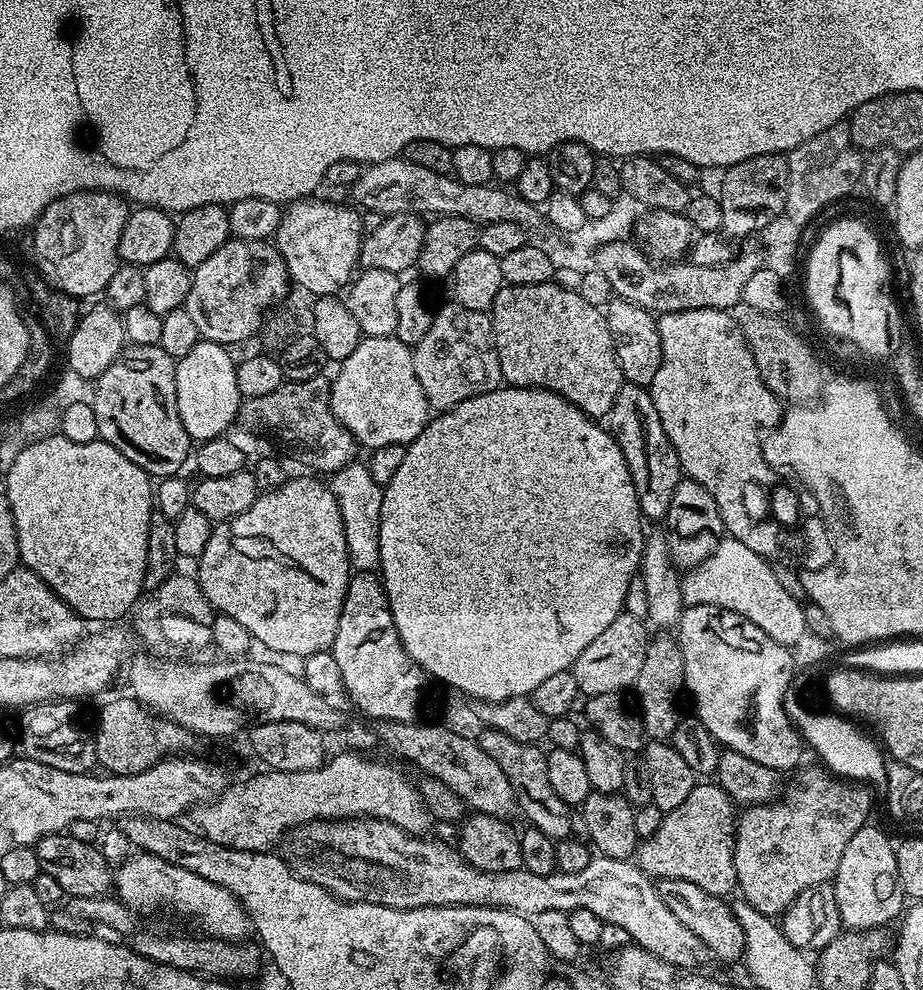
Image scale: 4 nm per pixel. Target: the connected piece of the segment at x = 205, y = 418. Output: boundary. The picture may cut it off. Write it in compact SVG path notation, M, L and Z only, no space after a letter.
M201 339L200 343L190 350L182 359L176 361L176 397L178 398L178 414L182 418L182 426L193 441L223 437L240 415L242 397L238 390L236 377L237 361L227 347Z

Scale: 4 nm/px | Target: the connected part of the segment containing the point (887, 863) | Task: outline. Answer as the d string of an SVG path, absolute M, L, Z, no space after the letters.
M865 826L846 842L846 851L834 877L832 889L838 902L840 923L845 929L864 932L868 928L883 929L906 908L902 882L898 882L898 865L894 863L894 844L880 828Z

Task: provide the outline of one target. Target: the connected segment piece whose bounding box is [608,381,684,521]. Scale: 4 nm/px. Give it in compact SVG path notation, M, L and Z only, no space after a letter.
M625 381L609 412L608 422L608 429L618 442L631 472L641 515L649 521L665 519L674 490L680 485L684 475L677 451L670 445L658 410L654 407L651 391L645 385Z

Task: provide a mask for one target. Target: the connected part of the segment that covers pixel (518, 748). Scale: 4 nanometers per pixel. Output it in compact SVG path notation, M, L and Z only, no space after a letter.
M493 728L481 731L481 733L481 736L478 736L480 747L486 750L486 754L490 754L490 758L494 758L494 762L498 762L498 767L501 768L502 774L506 774L506 782L510 782L512 793L516 796L516 807L521 813L524 811L524 816L528 819L529 825L541 830L553 840L567 839L571 835L571 816L574 816L574 812L566 802L562 802L562 798L558 798L558 794L550 786L550 777L546 775L545 749L535 744L516 742L514 738L510 738L510 734L502 734Z

